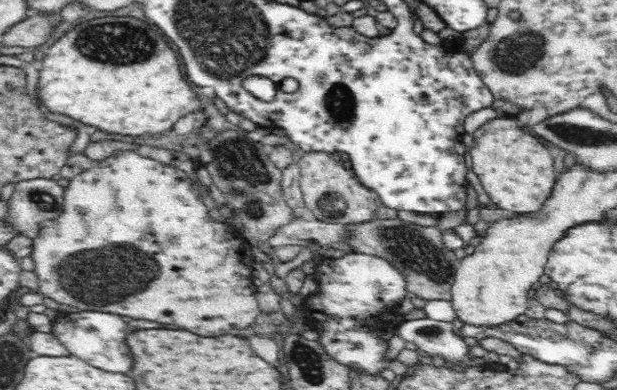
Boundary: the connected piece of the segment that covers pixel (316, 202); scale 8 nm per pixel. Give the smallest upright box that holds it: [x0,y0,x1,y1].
[297,152,382,226]

